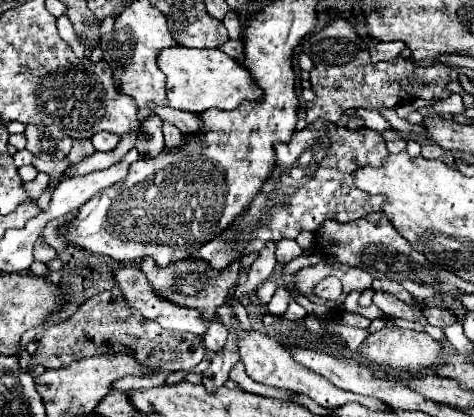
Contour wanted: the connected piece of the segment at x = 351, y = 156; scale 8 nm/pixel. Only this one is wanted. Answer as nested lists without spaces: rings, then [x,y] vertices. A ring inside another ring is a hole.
[[[316,120],[304,130],[296,132],[288,144],[276,144],[278,162],[272,176],[264,182],[260,194],[252,200],[248,212],[240,218],[236,230],[228,230],[196,250],[194,256],[208,260],[216,270],[226,268],[244,252],[260,250],[268,240],[296,238],[300,230],[316,232],[326,220],[352,222],[366,214],[380,212],[382,204],[374,204],[372,196],[354,196],[354,172],[366,164],[382,166],[388,156],[386,140],[380,132],[370,128],[352,130],[328,120]],[[284,218],[284,234],[272,230],[272,220]],[[246,230],[246,234],[244,234]]]

